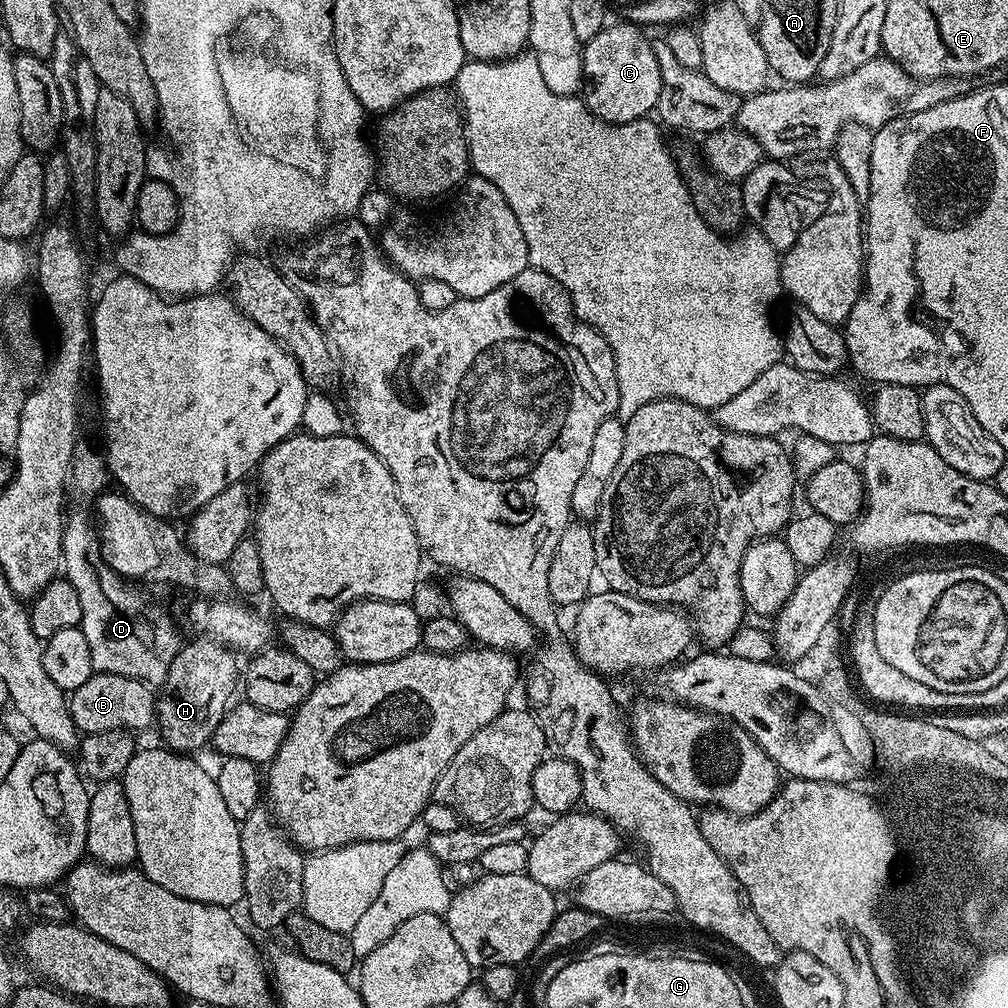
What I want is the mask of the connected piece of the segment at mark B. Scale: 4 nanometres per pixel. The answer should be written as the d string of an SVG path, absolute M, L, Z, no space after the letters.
M97 672L70 693L68 709L77 729L84 734L123 728L137 730L136 728L149 727L151 729L156 714L156 696L153 689L142 680Z

